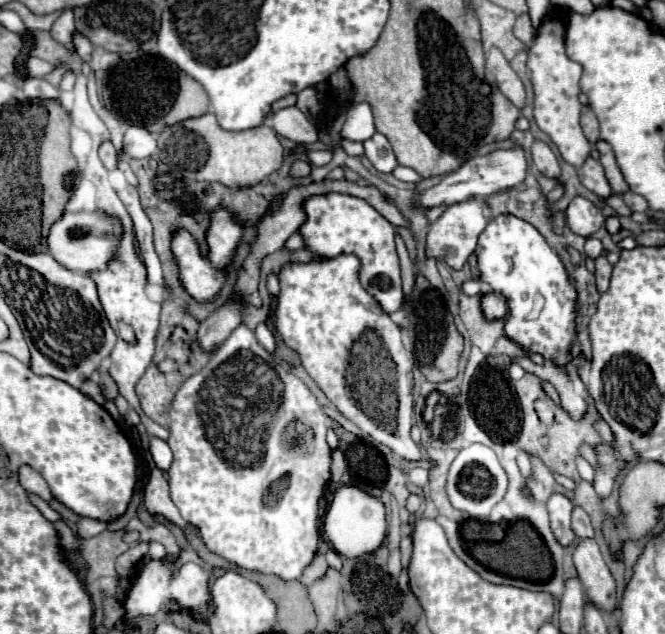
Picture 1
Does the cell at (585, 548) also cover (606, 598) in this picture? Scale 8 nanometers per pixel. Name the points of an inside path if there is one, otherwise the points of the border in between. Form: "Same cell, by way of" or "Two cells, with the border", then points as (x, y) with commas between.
Same cell, by way of (588, 574)

